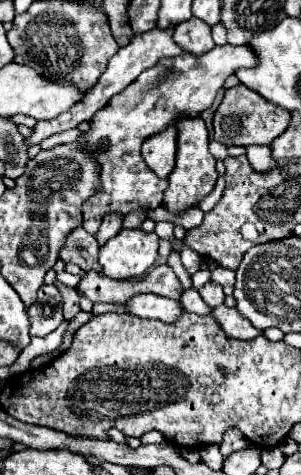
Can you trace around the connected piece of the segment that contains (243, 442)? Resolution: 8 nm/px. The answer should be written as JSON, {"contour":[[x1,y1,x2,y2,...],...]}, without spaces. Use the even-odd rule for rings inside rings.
{"contour":[[227,430,227,436,223,436,223,444,221,444,221,454,223,458,229,458,233,452,243,450,249,446,249,440,239,432,239,430]]}

